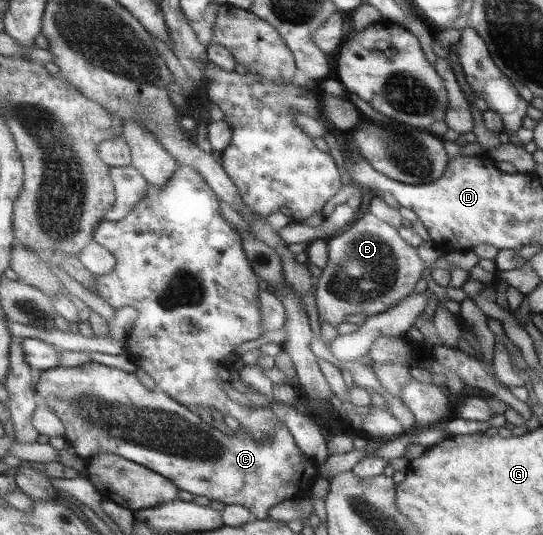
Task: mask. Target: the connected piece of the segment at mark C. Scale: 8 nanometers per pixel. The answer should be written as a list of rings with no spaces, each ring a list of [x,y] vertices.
[[[90,360],[90,362],[83,366],[60,367],[58,365],[55,368],[46,371],[38,371],[38,373],[39,381],[38,385],[36,385],[36,391],[39,393],[39,400],[42,403],[46,403],[46,406],[50,406],[52,411],[56,412],[56,415],[62,419],[65,428],[67,429],[65,439],[68,443],[73,445],[76,455],[80,456],[82,459],[89,460],[93,455],[98,455],[102,452],[116,453],[125,459],[130,459],[130,461],[134,461],[139,465],[144,465],[149,469],[161,473],[164,477],[169,477],[181,490],[189,491],[196,496],[202,495],[208,497],[208,499],[220,501],[225,505],[238,504],[247,506],[257,519],[268,519],[268,517],[270,517],[270,509],[272,509],[274,505],[278,505],[286,500],[305,497],[305,495],[310,492],[312,481],[320,476],[320,462],[314,458],[310,458],[308,454],[305,454],[300,447],[298,447],[294,434],[292,434],[288,425],[284,422],[278,422],[278,426],[276,426],[276,430],[274,430],[274,438],[272,438],[270,442],[260,442],[260,440],[256,440],[256,438],[252,436],[252,432],[250,432],[248,428],[244,427],[240,427],[240,429],[234,431],[232,435],[222,433],[220,429],[216,429],[216,427],[211,424],[205,423],[204,419],[202,419],[196,411],[182,405],[178,400],[170,396],[169,393],[158,388],[148,389],[148,387],[144,387],[144,385],[140,383],[140,379],[138,379],[134,373],[118,369],[118,367],[108,367],[108,365],[102,365],[102,363],[96,363]]]

